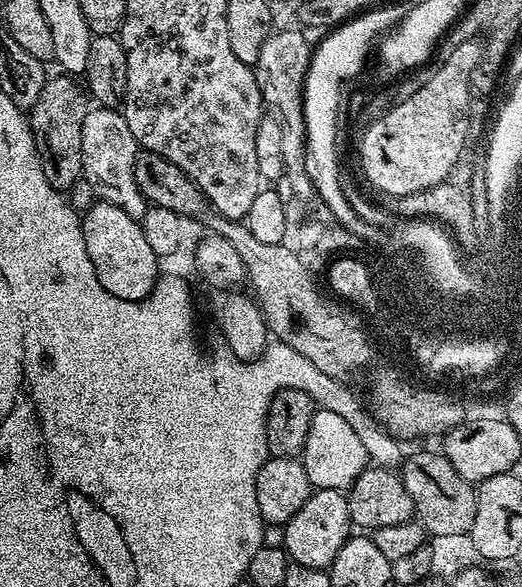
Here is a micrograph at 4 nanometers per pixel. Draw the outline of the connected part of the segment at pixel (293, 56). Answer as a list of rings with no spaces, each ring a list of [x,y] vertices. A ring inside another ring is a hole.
[[[275,30],[265,38],[261,46],[261,54],[253,66],[266,111],[281,126],[283,176],[289,184],[291,194],[295,196],[304,196],[303,194],[311,196],[316,193],[305,167],[307,132],[306,118],[303,113],[303,92],[307,72],[310,70],[312,53],[312,45],[307,45],[307,40],[301,33]]]

